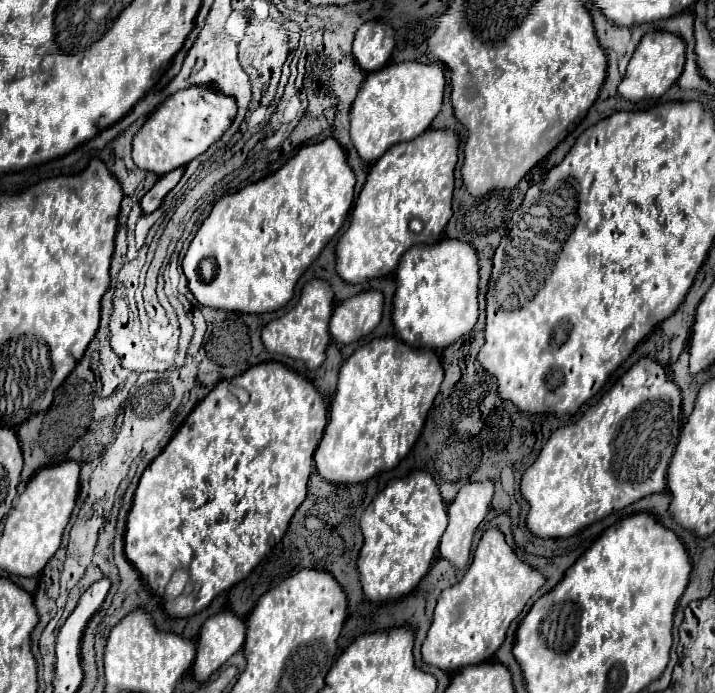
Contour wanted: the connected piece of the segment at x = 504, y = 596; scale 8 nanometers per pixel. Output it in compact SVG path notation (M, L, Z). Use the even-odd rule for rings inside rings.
M488 528L474 552L474 560L464 578L446 588L436 604L434 620L422 644L422 658L426 664L438 666L446 672L456 672L470 664L486 662L504 644L508 626L524 610L526 602L546 584L542 572L522 562L506 544L500 528ZM462 606L462 618L452 618L452 608Z

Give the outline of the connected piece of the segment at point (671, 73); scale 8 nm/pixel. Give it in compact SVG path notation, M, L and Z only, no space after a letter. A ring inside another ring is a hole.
M648 32L644 34L644 38L640 40L624 80L618 86L618 92L632 102L644 100L644 98L660 98L682 74L684 68L684 60L686 60L686 44L682 42L680 36L672 34L672 32Z

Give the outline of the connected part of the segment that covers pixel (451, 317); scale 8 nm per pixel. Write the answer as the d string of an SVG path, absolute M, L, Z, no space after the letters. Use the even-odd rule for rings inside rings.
M442 238L436 244L412 246L398 264L392 322L398 336L414 348L444 350L470 334L478 320L478 256L472 244Z

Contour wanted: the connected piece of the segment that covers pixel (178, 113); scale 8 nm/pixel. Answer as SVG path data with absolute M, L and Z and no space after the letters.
M190 86L186 90L180 90L166 98L134 136L132 160L140 170L164 176L170 170L182 168L200 154L204 154L214 142L218 142L224 136L234 116L234 98L210 86Z

